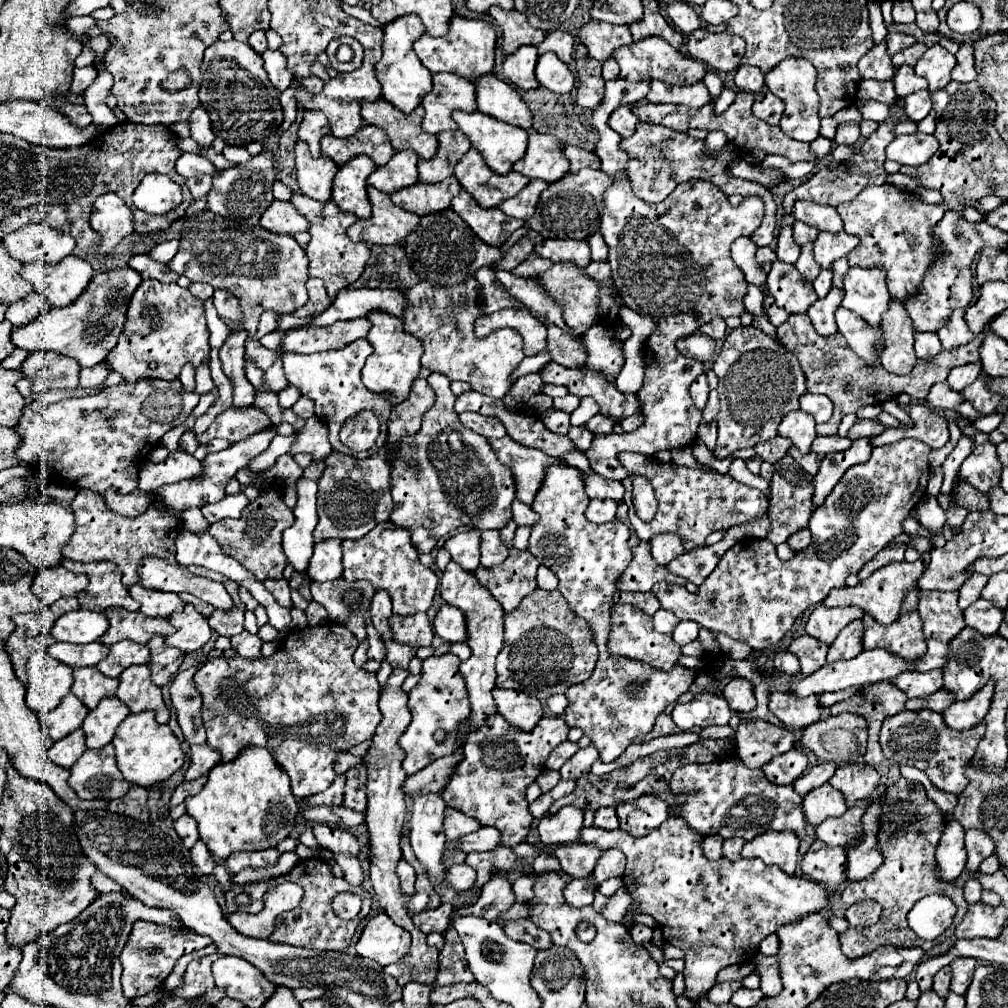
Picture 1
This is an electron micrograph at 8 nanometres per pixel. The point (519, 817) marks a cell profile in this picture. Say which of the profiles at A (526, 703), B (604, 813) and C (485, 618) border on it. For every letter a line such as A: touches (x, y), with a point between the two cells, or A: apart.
A: touches (516, 726)
B: apart
C: touches (479, 727)

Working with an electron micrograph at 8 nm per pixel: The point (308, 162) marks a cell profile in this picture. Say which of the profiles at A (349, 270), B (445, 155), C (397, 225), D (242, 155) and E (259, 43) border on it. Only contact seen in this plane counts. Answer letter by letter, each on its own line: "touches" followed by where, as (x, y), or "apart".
A: touches (314, 198)
B: apart
C: apart
D: apart
E: apart

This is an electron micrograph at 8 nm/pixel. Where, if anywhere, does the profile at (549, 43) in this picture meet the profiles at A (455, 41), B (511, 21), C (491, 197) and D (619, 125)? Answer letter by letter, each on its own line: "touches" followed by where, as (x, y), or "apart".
A: apart
B: touches (543, 39)
C: apart
D: apart

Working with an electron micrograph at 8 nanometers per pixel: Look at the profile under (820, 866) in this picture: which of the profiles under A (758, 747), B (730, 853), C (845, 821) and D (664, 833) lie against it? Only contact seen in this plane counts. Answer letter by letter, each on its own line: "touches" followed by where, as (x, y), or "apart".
A: apart
B: apart
C: touches (829, 844)
D: touches (815, 882)

